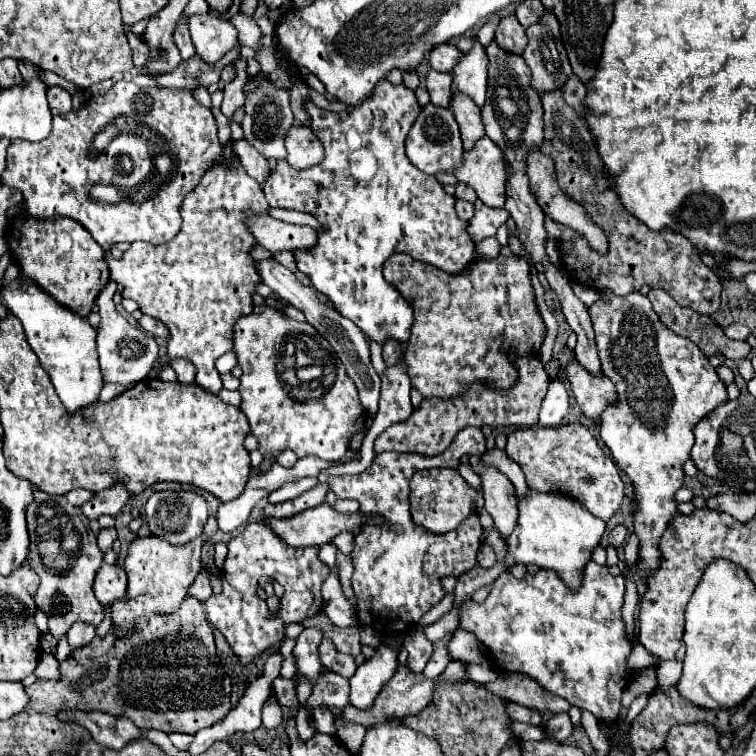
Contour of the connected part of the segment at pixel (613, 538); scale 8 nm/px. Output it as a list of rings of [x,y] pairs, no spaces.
[[[623,524],[615,526],[615,528],[609,532],[609,544],[613,544],[615,548],[623,546],[623,544],[625,544],[625,540],[627,540],[627,528],[625,528]]]

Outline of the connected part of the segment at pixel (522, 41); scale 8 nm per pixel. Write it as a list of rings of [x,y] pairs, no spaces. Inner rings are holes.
[[[507,16],[501,20],[501,24],[497,26],[495,32],[495,42],[513,54],[521,54],[523,48],[527,46],[527,36],[525,36],[525,28],[519,24],[519,20],[515,16]]]

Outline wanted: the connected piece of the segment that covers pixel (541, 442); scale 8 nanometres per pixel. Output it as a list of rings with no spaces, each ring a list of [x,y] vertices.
[[[567,424],[555,428],[531,426],[513,430],[507,438],[511,460],[515,460],[531,488],[541,492],[567,492],[575,496],[591,514],[609,520],[623,500],[623,482],[615,462],[601,450],[595,436],[581,424]]]

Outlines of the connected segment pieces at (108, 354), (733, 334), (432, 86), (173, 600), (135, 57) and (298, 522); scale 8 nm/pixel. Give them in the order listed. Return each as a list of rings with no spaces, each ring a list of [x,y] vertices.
[[[111,280],[99,294],[97,298],[97,306],[99,306],[99,316],[101,316],[101,324],[97,326],[97,350],[99,350],[99,362],[101,362],[101,372],[103,372],[103,380],[105,382],[113,382],[113,384],[135,384],[141,382],[143,378],[147,378],[147,372],[151,370],[159,346],[155,342],[155,338],[145,332],[141,332],[139,328],[131,326],[115,308],[113,304],[113,294],[117,290],[117,284]]]
[[[729,324],[729,326],[723,328],[723,332],[731,340],[745,340],[751,334],[751,330],[747,326],[743,326],[743,324]]]
[[[429,70],[427,72],[427,92],[429,92],[433,104],[447,108],[449,102],[451,102],[451,92],[453,92],[451,74]]]
[[[211,516],[205,524],[205,530],[199,538],[179,544],[175,548],[173,544],[167,544],[167,540],[159,540],[157,536],[137,536],[127,550],[127,558],[123,562],[123,568],[129,578],[127,594],[125,598],[117,600],[113,604],[113,630],[117,636],[131,634],[135,620],[143,614],[171,614],[177,612],[183,598],[187,596],[187,588],[195,580],[197,572],[201,570],[201,546],[205,538],[211,538],[217,532],[217,520]]]
[[[127,32],[129,46],[132,50],[132,60],[136,68],[141,68],[145,65],[149,56],[149,49],[145,44],[139,41],[136,35],[131,32]]]
[[[319,504],[291,518],[267,518],[265,524],[289,546],[307,548],[331,542],[341,530],[355,532],[365,518],[355,514],[335,512],[329,504]]]

